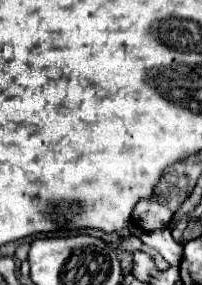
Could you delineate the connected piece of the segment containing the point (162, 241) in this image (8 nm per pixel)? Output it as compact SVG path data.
M130 226L130 232L134 236L138 236L146 246L156 248L170 266L178 266L180 264L182 248L184 246L172 238L172 234L170 234L168 228L164 228L162 232L138 232L134 226Z

